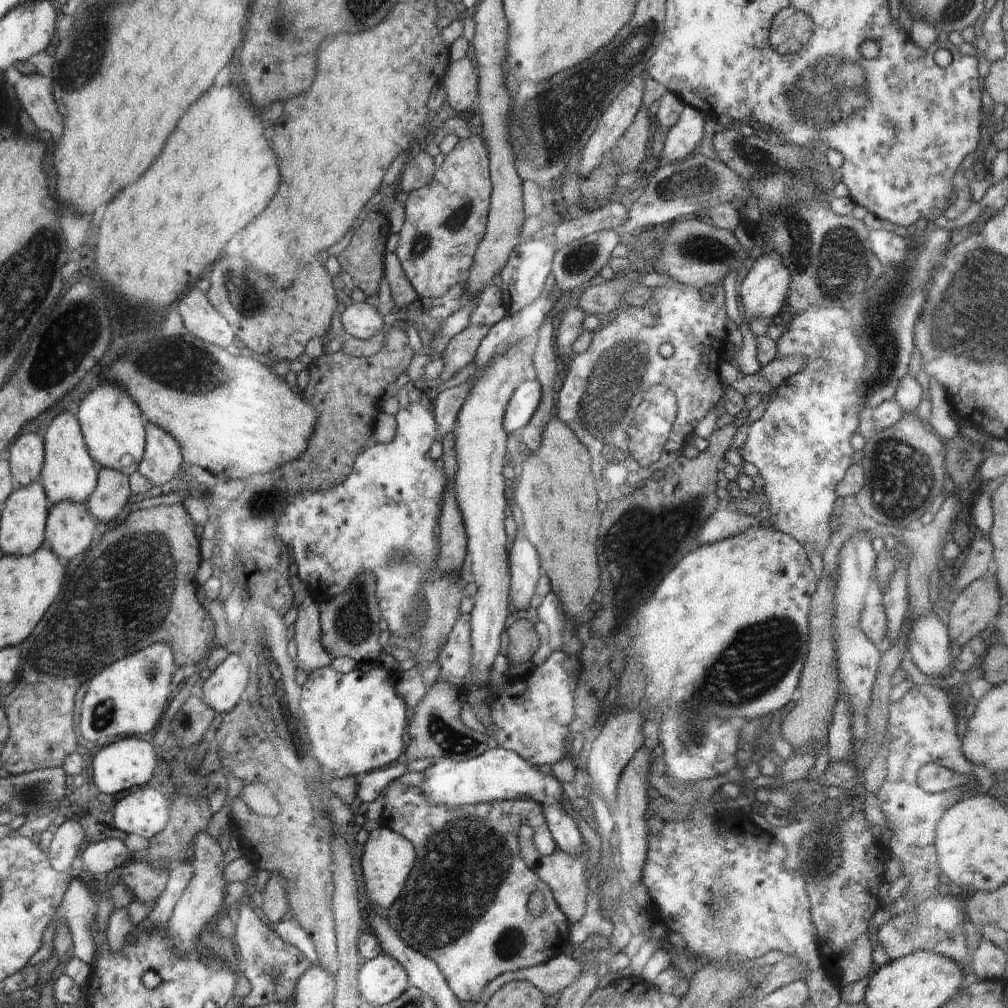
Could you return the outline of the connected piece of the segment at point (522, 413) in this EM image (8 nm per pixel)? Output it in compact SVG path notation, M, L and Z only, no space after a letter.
M524 378L514 389L504 413L503 427L507 434L520 432L534 416L541 400L541 382L537 378Z

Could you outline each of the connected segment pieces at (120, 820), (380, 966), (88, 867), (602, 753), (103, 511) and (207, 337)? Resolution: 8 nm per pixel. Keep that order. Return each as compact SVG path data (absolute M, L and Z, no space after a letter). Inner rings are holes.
M148 786L137 788L115 804L112 822L127 835L152 838L162 832L170 820L170 806L164 795Z
M384 953L363 963L358 982L363 1000L373 1007L388 1004L410 985L406 969L393 956Z
M106 839L100 842L85 844L81 852L85 871L92 874L107 874L116 866L124 864L129 856L128 848L120 839Z
M639 708L608 713L606 718L603 718L598 735L592 742L587 771L596 783L596 790L602 792L606 800L612 796L613 790L616 788L616 781L624 767L633 759L635 752L643 746L643 719Z
M108 467L99 473L99 486L86 505L98 521L109 522L120 513L131 496L129 475Z
M190 290L178 304L184 326L200 340L226 349L234 342L232 327L204 292Z

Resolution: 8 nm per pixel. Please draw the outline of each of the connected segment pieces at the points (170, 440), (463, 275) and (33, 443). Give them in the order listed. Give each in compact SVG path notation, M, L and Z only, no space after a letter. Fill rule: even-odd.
M146 426L146 452L137 470L154 486L174 479L182 466L183 456L176 439L162 430L161 426Z
M470 135L469 138L460 139L450 154L444 157L442 165L435 170L432 180L419 189L413 190L405 202L405 221L402 229L398 233L398 245L395 250L396 256L400 261L403 271L406 273L408 280L412 283L414 290L422 300L428 300L434 297L441 297L446 294L446 291L453 287L458 282L464 282L468 277L471 265L474 262L475 252L478 250L480 241L484 238L487 229L487 216L489 215L489 208L491 205L491 194L493 191L493 184L491 183L489 173L489 150L486 146L483 136Z
M28 432L16 438L10 448L10 467L16 487L30 485L40 476L46 440L38 432Z

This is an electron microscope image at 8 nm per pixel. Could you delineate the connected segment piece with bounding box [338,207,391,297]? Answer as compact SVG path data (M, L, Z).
M376 207L366 214L366 218L356 228L350 244L338 256L341 270L352 276L356 288L362 290L367 297L379 292L379 284L384 276L385 246L390 234L389 219Z

